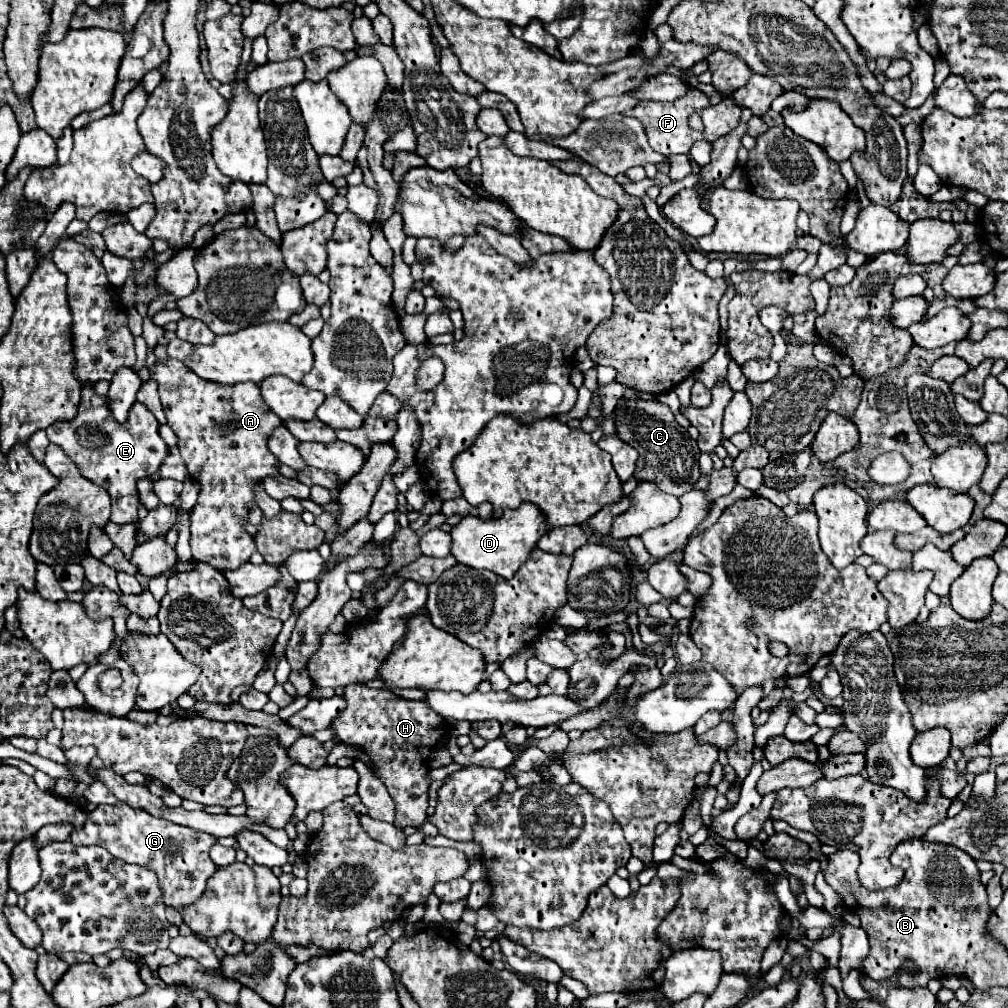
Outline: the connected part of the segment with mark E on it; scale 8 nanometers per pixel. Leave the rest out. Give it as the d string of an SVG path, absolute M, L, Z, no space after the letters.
M86 383L82 389L82 403L78 415L72 421L54 421L46 429L48 439L64 449L64 453L80 467L82 475L102 485L112 497L112 517L114 523L138 521L138 489L136 481L150 477L158 471L160 463L168 455L168 445L158 433L156 417L142 405L134 403L130 407L128 419L118 423L112 417L108 399L94 391L94 385Z

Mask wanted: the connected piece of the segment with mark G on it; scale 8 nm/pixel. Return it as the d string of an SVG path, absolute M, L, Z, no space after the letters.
M124 803L98 805L94 811L88 813L78 843L76 833L80 833L80 829L72 831L70 835L74 845L100 845L126 863L134 863L154 871L158 875L158 885L164 903L176 909L192 905L204 893L206 881L218 869L208 857L210 847L218 841L214 835L184 825L176 825L162 817L154 817L144 809L134 809Z

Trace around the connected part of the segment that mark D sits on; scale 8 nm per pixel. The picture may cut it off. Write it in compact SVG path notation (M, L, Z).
M522 503L518 509L506 509L502 517L476 517L466 515L452 527L452 555L458 563L472 569L490 569L500 577L510 579L522 563L530 557L536 543L548 533L544 513L534 503Z

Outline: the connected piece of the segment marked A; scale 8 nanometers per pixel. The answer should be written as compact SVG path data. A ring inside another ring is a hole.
M168 359L166 363L154 363L150 367L150 377L158 381L158 393L168 419L168 425L178 437L180 455L188 467L190 477L200 485L200 495L190 511L190 545L192 555L198 561L210 563L220 571L234 571L250 561L256 551L254 537L244 531L248 523L250 505L256 505L254 487L262 483L264 477L280 475L280 461L268 449L268 437L282 423L276 413L262 401L260 387L256 383L238 385L218 385L214 381L200 379L182 361Z

